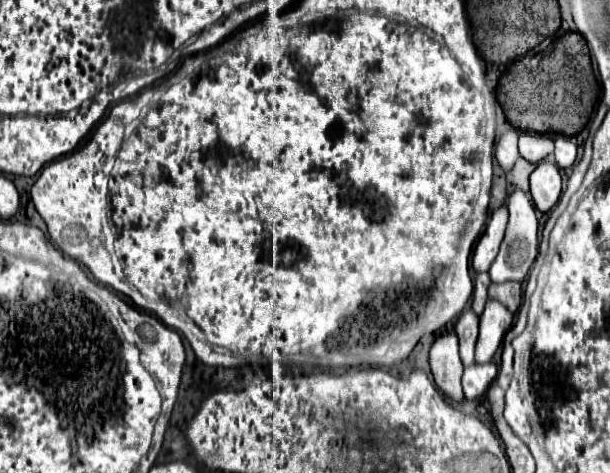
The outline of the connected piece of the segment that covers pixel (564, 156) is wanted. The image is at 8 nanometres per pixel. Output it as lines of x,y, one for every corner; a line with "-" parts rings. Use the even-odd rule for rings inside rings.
558,137
556,139
556,151
554,151
556,163
560,169
568,169
572,167
574,159
576,159
576,145
568,139
568,137

